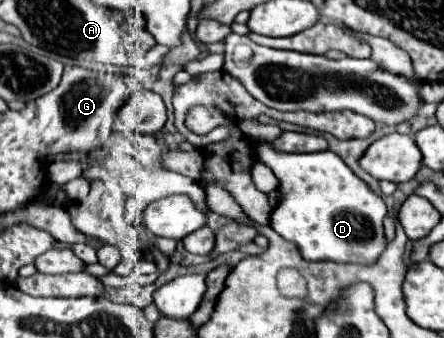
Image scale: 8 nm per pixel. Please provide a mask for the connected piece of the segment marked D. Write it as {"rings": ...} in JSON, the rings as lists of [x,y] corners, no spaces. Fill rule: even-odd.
{"rings":[[[261,142],[259,158],[279,180],[277,190],[281,200],[271,212],[269,226],[287,242],[293,242],[305,260],[373,264],[379,258],[385,248],[383,218],[387,206],[383,198],[359,180],[335,152],[283,154],[275,152],[267,142]]]}

